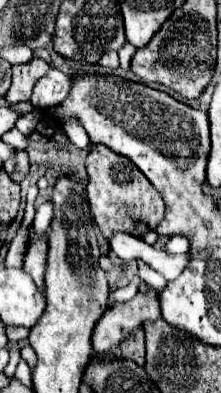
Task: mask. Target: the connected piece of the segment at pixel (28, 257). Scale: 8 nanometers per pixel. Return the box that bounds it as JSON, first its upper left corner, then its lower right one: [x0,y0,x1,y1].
[23,225,47,289]

